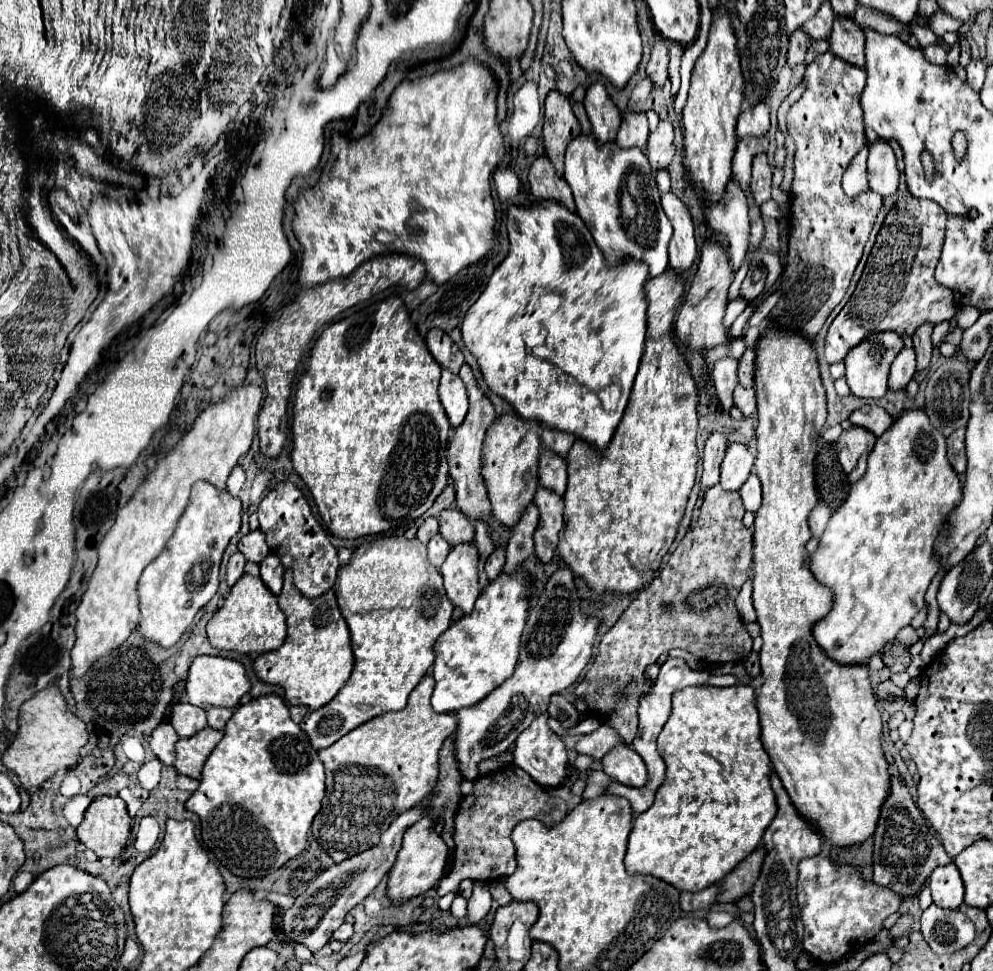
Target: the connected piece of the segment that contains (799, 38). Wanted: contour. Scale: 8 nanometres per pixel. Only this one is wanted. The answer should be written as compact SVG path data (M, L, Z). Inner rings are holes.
M795 29L789 35L789 53L787 53L787 63L789 67L795 67L797 63L805 61L805 53L809 47L809 35L803 29Z

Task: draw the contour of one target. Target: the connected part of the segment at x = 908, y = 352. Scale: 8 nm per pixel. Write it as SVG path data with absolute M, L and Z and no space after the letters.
M903 349L893 365L891 365L891 373L889 373L889 391L897 393L903 391L907 387L907 383L911 381L911 377L915 375L915 351L913 349Z

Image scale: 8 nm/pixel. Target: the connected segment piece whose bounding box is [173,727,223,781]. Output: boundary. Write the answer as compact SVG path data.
M205 727L201 733L195 733L189 739L177 741L177 759L175 759L175 771L181 775L187 775L191 779L201 779L201 769L215 749L215 745L223 739L223 731L215 731L211 727Z

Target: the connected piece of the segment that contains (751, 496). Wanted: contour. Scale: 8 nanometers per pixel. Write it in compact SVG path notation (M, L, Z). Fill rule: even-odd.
M751 473L749 479L743 483L743 487L739 489L741 497L743 497L743 505L747 511L757 511L761 505L761 483L757 473Z

